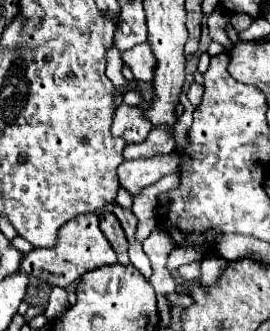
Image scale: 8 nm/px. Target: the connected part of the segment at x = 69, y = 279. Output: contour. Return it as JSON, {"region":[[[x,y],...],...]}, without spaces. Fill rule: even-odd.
{"region":[[[79,214],[79,218],[73,218],[71,222],[67,222],[67,226],[63,226],[63,230],[59,230],[59,242],[55,248],[51,250],[35,248],[29,254],[25,254],[21,260],[21,272],[41,282],[49,282],[51,286],[67,288],[69,284],[77,282],[85,272],[107,266],[107,264],[115,264],[115,262],[117,262],[117,256],[99,228],[99,216]]]}

